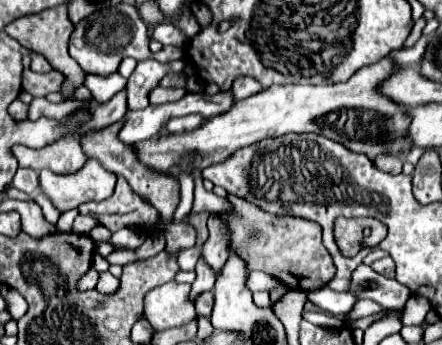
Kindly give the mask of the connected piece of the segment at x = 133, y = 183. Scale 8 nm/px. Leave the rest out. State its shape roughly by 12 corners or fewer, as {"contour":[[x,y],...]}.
{"contour":[[116,125],[80,137],[96,159],[170,221],[178,183],[148,173],[116,137]]}

